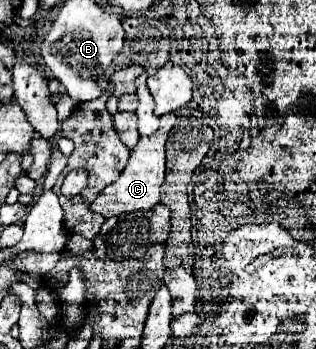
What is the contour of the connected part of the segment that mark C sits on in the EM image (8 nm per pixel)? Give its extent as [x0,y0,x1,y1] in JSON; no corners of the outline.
[93,112,177,216]

